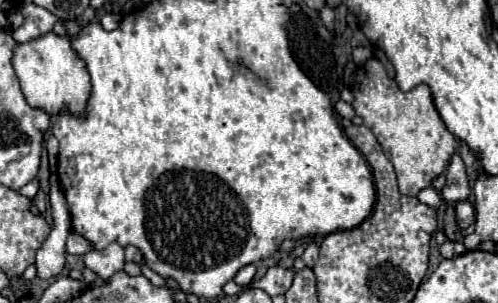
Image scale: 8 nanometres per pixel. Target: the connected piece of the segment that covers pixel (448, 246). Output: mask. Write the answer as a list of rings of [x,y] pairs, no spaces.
[[[445,241],[441,247],[439,247],[439,253],[445,257],[445,259],[451,259],[451,257],[459,257],[465,253],[465,247],[461,243],[451,243],[451,241]]]

